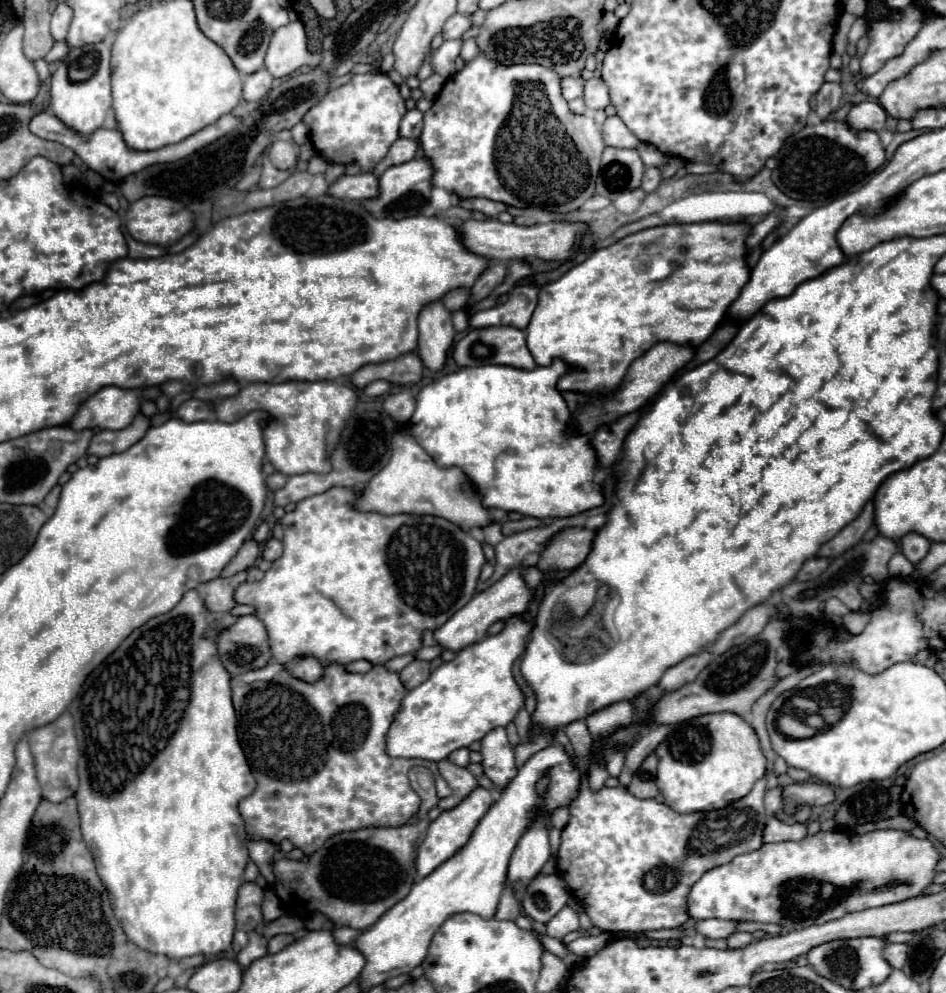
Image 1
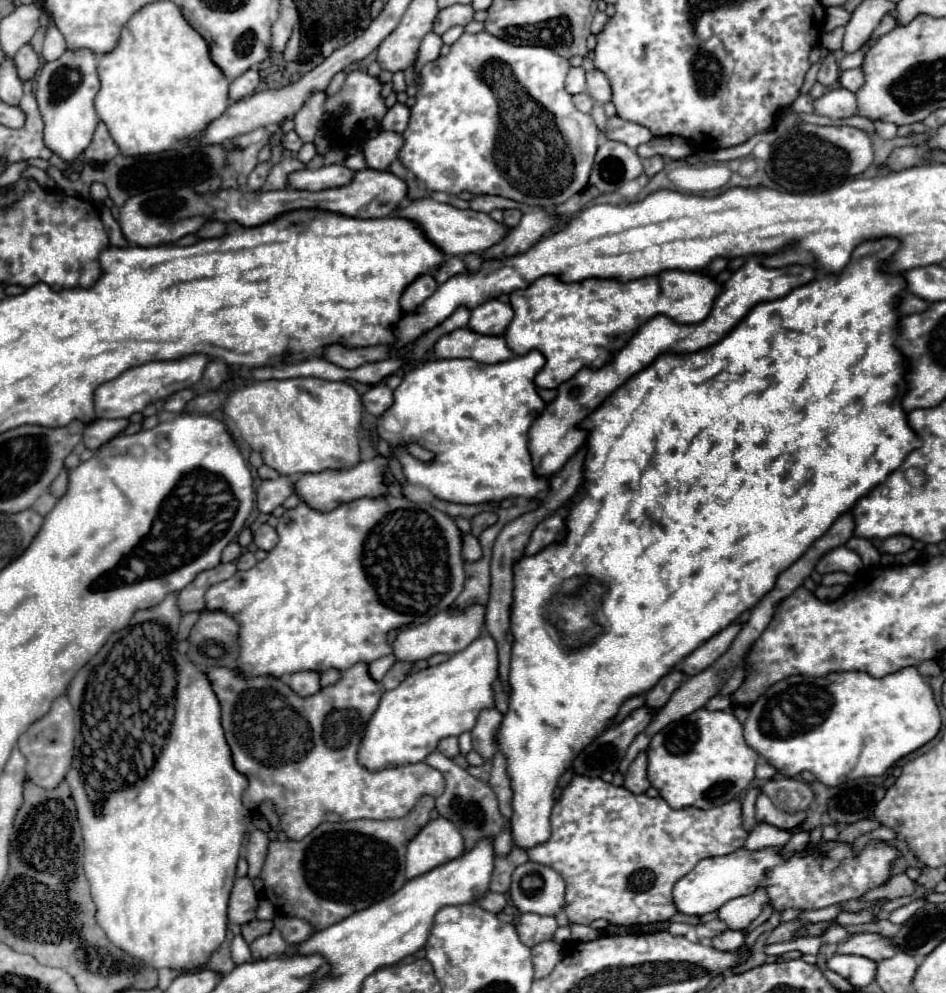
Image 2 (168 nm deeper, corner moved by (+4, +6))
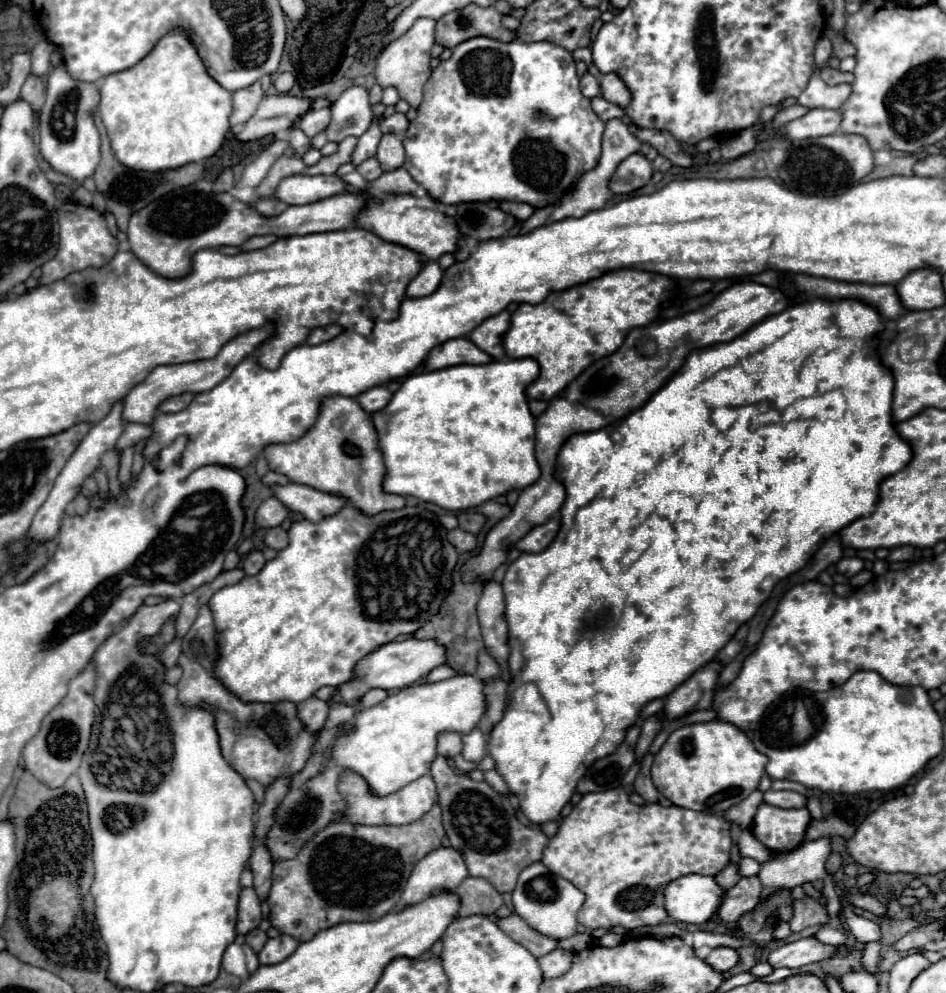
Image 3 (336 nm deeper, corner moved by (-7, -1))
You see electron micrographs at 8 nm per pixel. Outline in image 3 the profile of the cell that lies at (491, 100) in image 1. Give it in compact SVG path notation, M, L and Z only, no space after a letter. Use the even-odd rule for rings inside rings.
M472 37L464 43L460 43L454 49L452 57L448 61L442 61L432 71L432 77L424 85L424 99L418 107L418 117L410 123L408 131L404 133L404 149L406 149L404 169L412 175L412 179L416 183L420 183L440 203L458 205L458 203L468 203L468 201L492 201L494 199L494 201L528 203L536 209L548 207L548 205L560 201L564 195L568 195L576 187L578 179L598 165L600 153L602 153L604 123L596 117L596 113L592 113L590 99L586 99L580 93L578 83L580 83L580 77L576 73L576 61L574 61L572 53L558 47L558 45L552 45L548 41L528 45L528 43L522 43L518 39L504 43L504 41L490 39L490 37Z

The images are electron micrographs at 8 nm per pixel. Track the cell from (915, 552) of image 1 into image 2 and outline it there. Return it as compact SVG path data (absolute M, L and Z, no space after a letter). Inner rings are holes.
M891 536L887 540L883 540L879 552L887 552L887 554L901 554L907 552L913 546L913 540L909 536Z

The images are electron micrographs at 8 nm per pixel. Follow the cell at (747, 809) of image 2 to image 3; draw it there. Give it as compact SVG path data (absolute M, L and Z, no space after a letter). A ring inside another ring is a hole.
M734 845L734 847L732 847L730 865L716 875L716 881L720 883L722 889L730 889L730 887L734 887L734 885L740 881L740 871L738 871L740 859L742 859L742 855L740 855L740 851L738 851L738 845Z

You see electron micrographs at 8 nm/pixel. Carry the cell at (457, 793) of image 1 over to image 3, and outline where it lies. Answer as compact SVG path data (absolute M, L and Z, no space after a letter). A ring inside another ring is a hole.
M438 755L430 773L438 787L438 805L442 809L446 835L450 845L462 853L470 877L484 877L500 893L512 893L522 869L542 859L542 849L548 845L548 837L540 829L526 827L514 815L508 815L498 793L488 783L472 781L468 775L454 771L446 757Z

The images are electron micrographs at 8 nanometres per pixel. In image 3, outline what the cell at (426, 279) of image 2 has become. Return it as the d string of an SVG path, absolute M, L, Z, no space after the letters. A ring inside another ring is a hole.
M424 261L422 271L418 273L418 277L408 285L406 289L406 297L410 299L418 299L418 297L428 297L432 295L442 281L444 271L434 263L434 261Z

